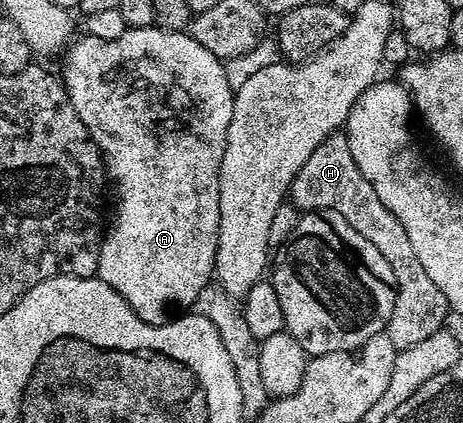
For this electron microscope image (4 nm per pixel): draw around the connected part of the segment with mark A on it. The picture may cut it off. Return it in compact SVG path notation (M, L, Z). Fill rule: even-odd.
M157 27L127 28L126 33L120 35L120 39L111 41L82 35L79 41L74 39L69 42L65 53L66 58L62 61L62 69L60 68L60 80L66 86L66 93L70 97L76 115L80 115L84 127L102 150L104 168L109 180L111 182L114 180L114 193L118 196L118 202L114 205L114 226L111 229L109 226L105 230L98 246L97 276L108 287L116 290L130 304L132 311L140 319L144 319L149 325L161 325L175 311L189 310L194 304L196 295L200 295L200 291L204 291L204 287L211 284L215 276L214 260L218 250L218 228L222 214L218 176L224 159L228 123L232 123L235 90L228 87L225 64L219 61L216 55L212 55L212 51L204 51L204 47L200 47L200 43L196 43L196 39L186 31L171 31Z

